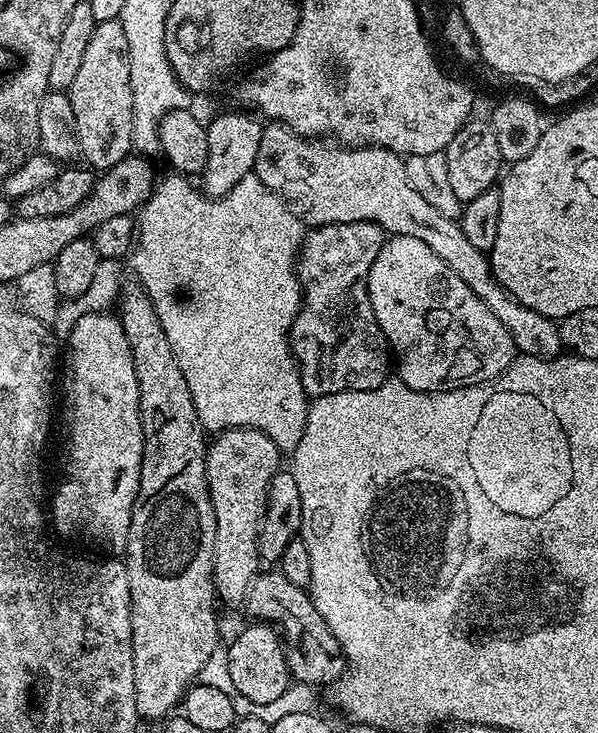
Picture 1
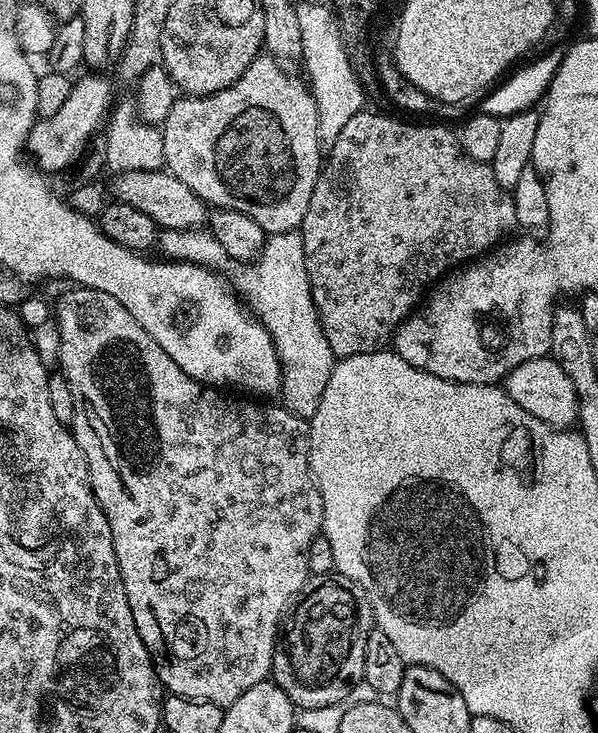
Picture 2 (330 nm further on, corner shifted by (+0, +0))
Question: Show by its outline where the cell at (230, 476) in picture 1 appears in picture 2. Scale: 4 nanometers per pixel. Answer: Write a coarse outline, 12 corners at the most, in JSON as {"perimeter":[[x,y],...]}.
{"perimeter":[[54,300],[70,431],[171,695],[269,679],[309,421]]}

